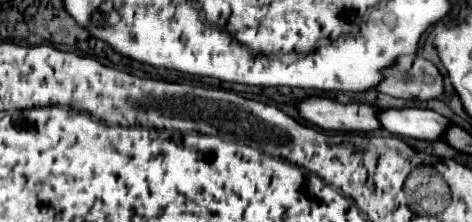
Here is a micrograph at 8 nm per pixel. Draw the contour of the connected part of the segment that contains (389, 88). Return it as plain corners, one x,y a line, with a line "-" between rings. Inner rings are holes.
398,56
390,68
382,70
382,84
378,86
378,92
404,100
430,100
442,96
442,88
442,76
430,60

